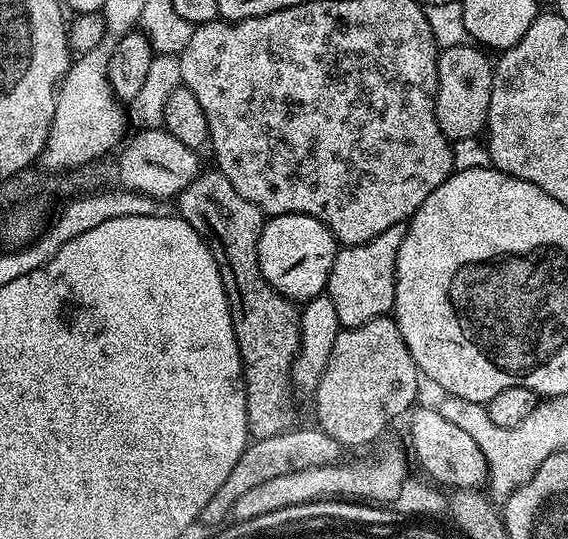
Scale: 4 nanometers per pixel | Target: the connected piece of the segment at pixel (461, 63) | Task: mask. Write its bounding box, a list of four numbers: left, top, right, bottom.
[435,42,493,142]

